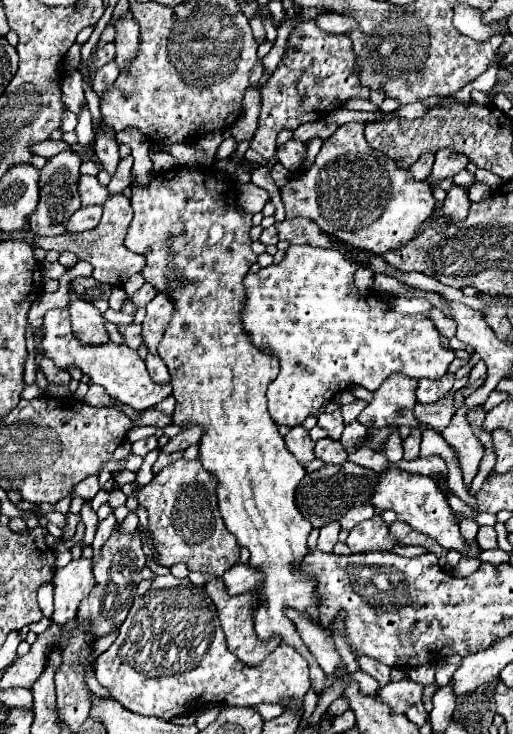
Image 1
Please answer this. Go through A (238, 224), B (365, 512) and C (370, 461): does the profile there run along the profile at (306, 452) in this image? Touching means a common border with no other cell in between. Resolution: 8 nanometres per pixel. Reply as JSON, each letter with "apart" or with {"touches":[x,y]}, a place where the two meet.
{"A":{"touches":[292,453]},"B":"apart","C":"apart"}

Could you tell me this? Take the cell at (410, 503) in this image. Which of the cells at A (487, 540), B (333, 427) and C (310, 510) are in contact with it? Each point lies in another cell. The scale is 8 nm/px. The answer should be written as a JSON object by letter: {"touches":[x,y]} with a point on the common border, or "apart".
{"A":{"touches":[478,545]},"B":"apart","C":{"touches":[375,487]}}

